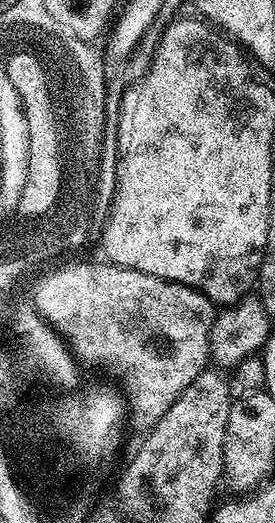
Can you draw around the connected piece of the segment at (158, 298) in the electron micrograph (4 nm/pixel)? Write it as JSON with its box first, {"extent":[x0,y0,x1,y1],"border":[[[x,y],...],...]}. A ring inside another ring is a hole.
{"extent":[37,261,214,428],"border":[[[107,261],[90,262],[87,267],[72,267],[61,272],[61,276],[53,276],[52,279],[45,280],[37,292],[37,302],[44,310],[41,318],[49,326],[55,328],[57,334],[64,339],[71,348],[72,354],[81,364],[89,363],[92,367],[101,367],[102,370],[109,371],[120,382],[120,387],[124,390],[122,395],[126,400],[127,414],[132,414],[132,423],[136,427],[155,428],[156,423],[166,413],[166,409],[170,409],[170,405],[174,405],[174,401],[178,401],[178,397],[187,387],[193,386],[199,380],[196,378],[199,377],[200,370],[206,365],[209,366],[208,342],[214,318],[214,304],[202,292],[197,291],[194,287],[188,287],[184,283],[172,283],[169,279],[159,279],[129,267],[117,267],[116,264]]]}

